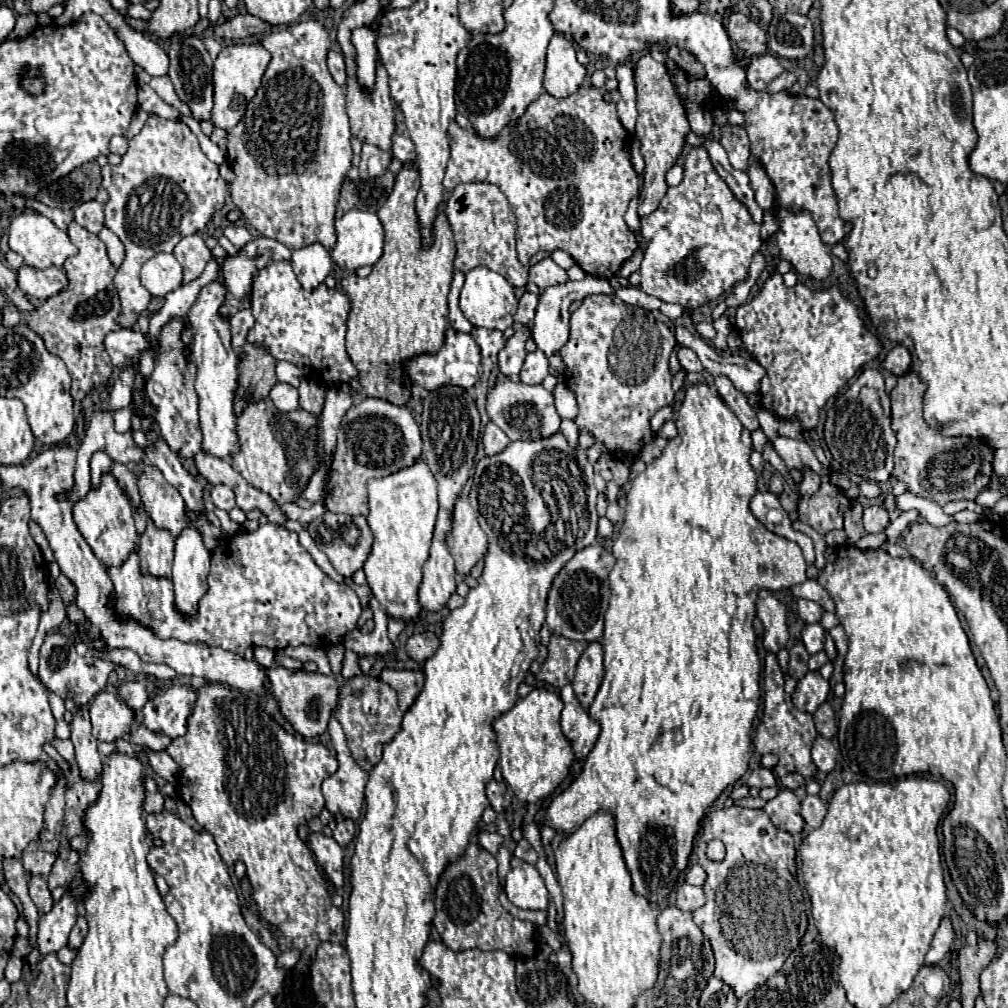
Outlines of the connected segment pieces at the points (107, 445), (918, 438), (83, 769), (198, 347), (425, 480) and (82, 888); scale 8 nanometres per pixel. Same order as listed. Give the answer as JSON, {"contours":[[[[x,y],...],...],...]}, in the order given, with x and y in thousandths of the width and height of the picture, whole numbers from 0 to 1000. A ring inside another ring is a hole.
{"contours":[[[[95,406],[91,408],[91,416],[87,422],[87,428],[77,443],[77,455],[75,455],[75,467],[73,467],[73,485],[71,485],[71,497],[81,495],[89,485],[89,455],[95,447],[103,447],[109,451],[111,457],[117,459],[135,459],[143,455],[143,449],[131,441],[131,430],[117,430],[113,426],[113,414],[109,408]]],[[[899,368],[897,372],[891,374],[891,380],[883,390],[885,426],[889,428],[891,434],[891,441],[887,447],[889,461],[885,471],[891,477],[897,477],[903,489],[927,495],[933,501],[948,495],[966,497],[970,489],[974,489],[984,477],[986,445],[974,434],[960,434],[960,432],[937,434],[931,426],[923,424],[915,414],[917,388],[919,388],[919,380],[915,378],[913,370]]],[[[77,699],[73,713],[69,717],[69,735],[75,743],[75,759],[83,773],[95,773],[101,765],[101,753],[95,743],[95,733],[89,727],[89,709],[85,699]]],[[[210,279],[200,285],[196,291],[194,301],[187,309],[187,318],[192,326],[190,334],[190,356],[196,364],[194,372],[194,390],[198,396],[198,426],[202,430],[200,445],[208,451],[214,451],[218,455],[228,453],[236,447],[234,439],[234,412],[230,406],[232,386],[234,386],[234,366],[236,366],[236,354],[228,340],[228,320],[226,314],[218,311],[218,305],[224,295],[224,283],[218,279]]],[[[417,453],[407,463],[379,475],[365,477],[365,495],[367,509],[363,515],[371,529],[369,549],[361,559],[365,580],[385,612],[413,614],[417,608],[415,582],[419,576],[419,563],[427,553],[429,529],[435,511],[433,475],[429,473],[421,453]]],[[[77,876],[71,886],[65,886],[50,906],[42,908],[38,914],[38,941],[40,945],[56,945],[67,936],[67,926],[75,916],[75,890],[85,886],[85,878]]]]}

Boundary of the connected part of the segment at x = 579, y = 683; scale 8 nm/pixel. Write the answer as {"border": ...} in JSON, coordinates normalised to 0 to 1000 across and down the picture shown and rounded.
{"border":[[[585,638],[581,646],[577,648],[573,662],[571,662],[571,672],[567,676],[571,693],[579,703],[585,701],[587,693],[591,691],[591,686],[597,678],[599,670],[599,660],[597,660],[597,640],[595,638]]]}

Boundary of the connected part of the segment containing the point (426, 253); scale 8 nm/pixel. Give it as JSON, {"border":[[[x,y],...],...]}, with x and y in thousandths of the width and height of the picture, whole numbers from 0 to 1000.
{"border":[[[407,160],[401,162],[397,172],[393,174],[391,188],[383,201],[375,207],[375,215],[383,229],[381,239],[381,253],[375,257],[375,261],[369,265],[369,271],[365,275],[345,273],[339,279],[339,289],[347,295],[349,307],[345,313],[345,330],[343,330],[343,348],[347,356],[353,360],[357,368],[357,376],[349,380],[349,386],[363,392],[363,394],[377,394],[391,402],[403,402],[407,396],[407,386],[401,382],[401,370],[397,366],[397,360],[409,352],[415,350],[433,350],[437,342],[440,340],[440,328],[444,324],[444,289],[448,281],[450,271],[450,255],[452,255],[452,239],[450,231],[444,223],[442,215],[442,199],[435,203],[435,211],[429,225],[429,241],[421,245],[419,233],[417,233],[417,221],[411,207],[411,197],[415,193],[417,186],[417,172],[415,166]]]}

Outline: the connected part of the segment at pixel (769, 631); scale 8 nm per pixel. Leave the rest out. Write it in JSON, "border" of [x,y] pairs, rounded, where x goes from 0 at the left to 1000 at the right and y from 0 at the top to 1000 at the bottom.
{"border":[[[756,586],[752,594],[752,612],[760,622],[758,642],[766,648],[772,648],[780,642],[782,622],[780,622],[780,604],[768,594],[766,588]]]}

